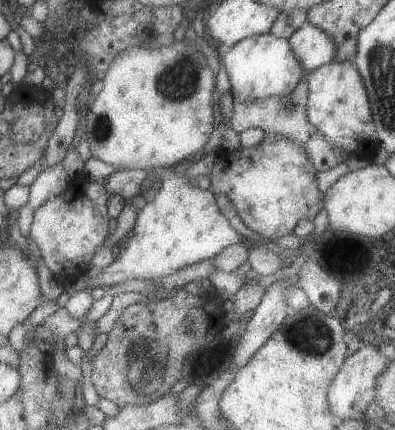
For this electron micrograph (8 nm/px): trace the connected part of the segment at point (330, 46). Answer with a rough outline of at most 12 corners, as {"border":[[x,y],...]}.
{"border":[[308,20],[288,38],[306,71],[336,58],[332,38]]}

